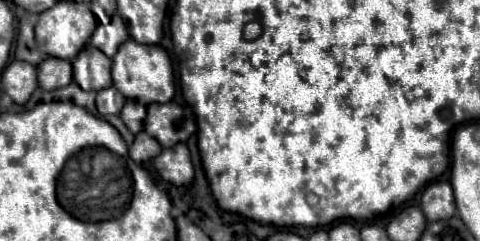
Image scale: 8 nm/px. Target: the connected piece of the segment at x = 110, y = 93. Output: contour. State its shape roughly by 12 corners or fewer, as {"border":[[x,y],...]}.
{"border":[[115,87],[97,93],[99,115],[119,113],[125,97]]}

